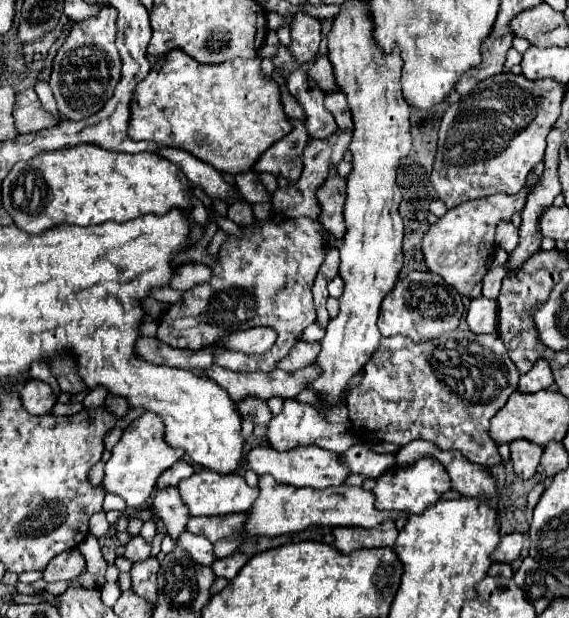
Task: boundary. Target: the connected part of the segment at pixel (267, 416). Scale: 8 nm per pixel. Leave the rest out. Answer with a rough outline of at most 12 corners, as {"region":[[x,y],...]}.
{"region":[[243,398],[237,412],[255,426],[267,426],[273,418],[261,398]]}

